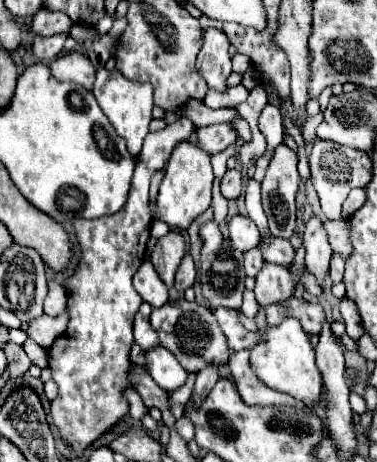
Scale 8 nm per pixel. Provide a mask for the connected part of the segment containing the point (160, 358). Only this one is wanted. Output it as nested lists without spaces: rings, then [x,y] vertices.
[[[158,346],[156,350],[150,350],[146,354],[146,362],[148,362],[150,376],[166,392],[174,392],[176,388],[184,386],[188,372],[178,364],[174,354],[170,354],[166,348]]]

